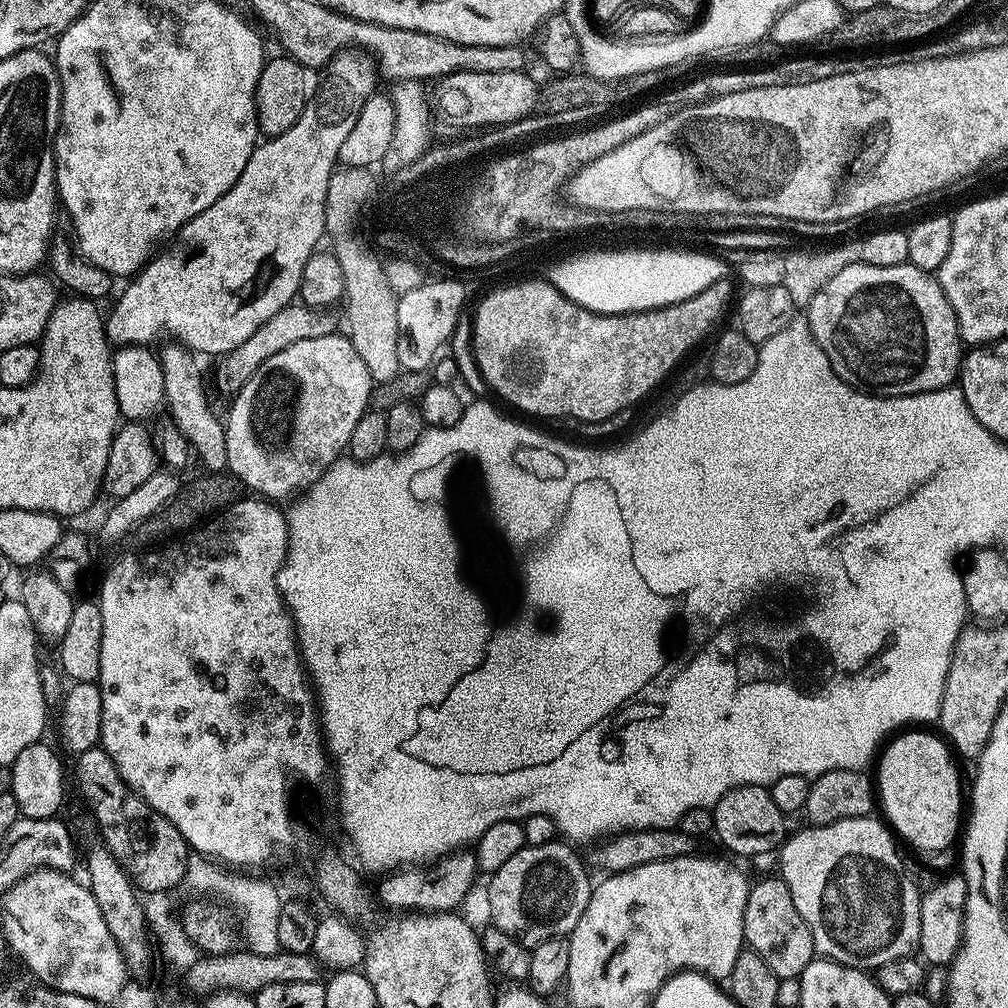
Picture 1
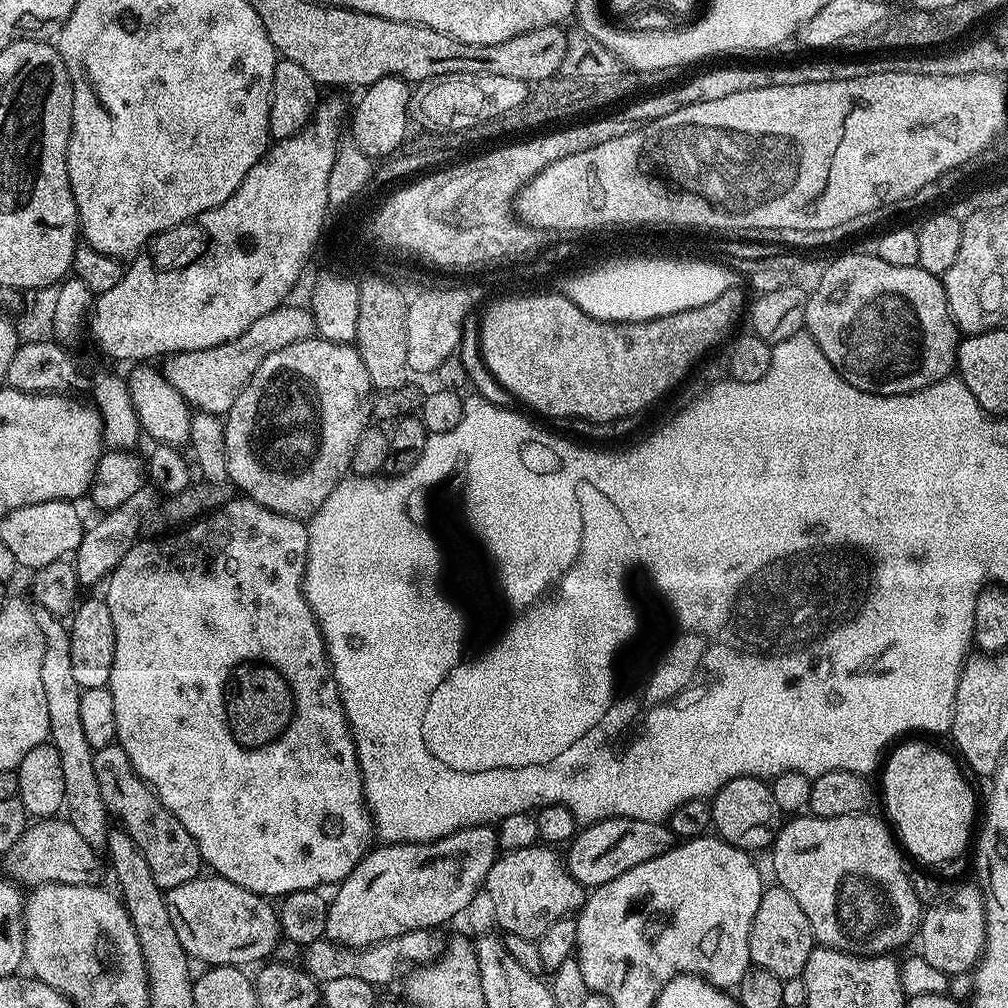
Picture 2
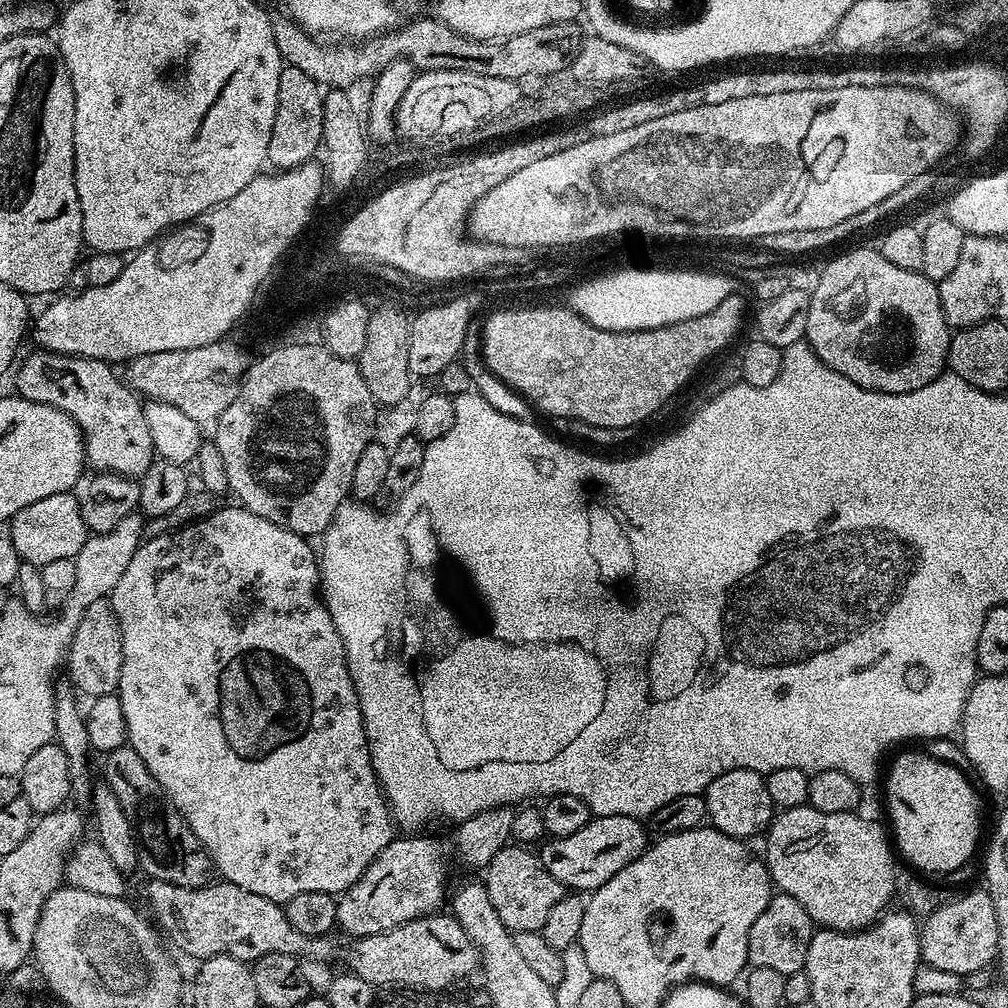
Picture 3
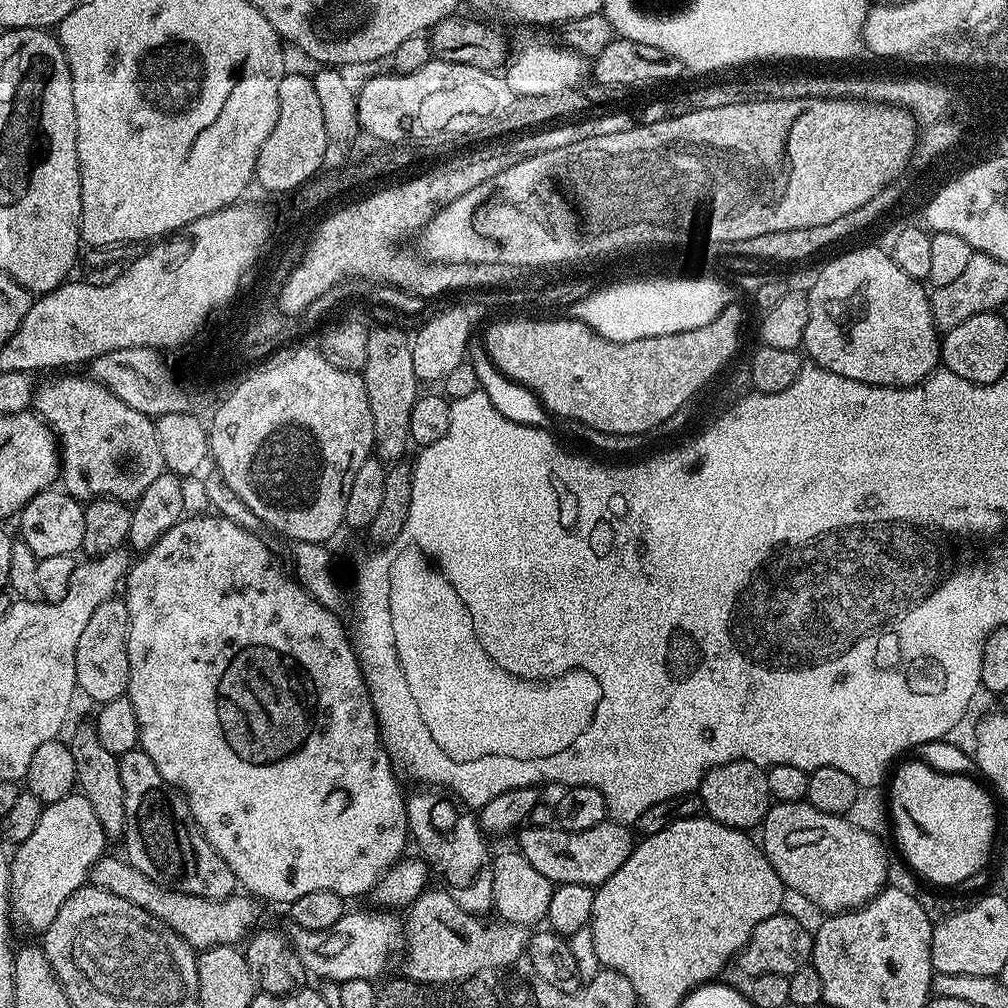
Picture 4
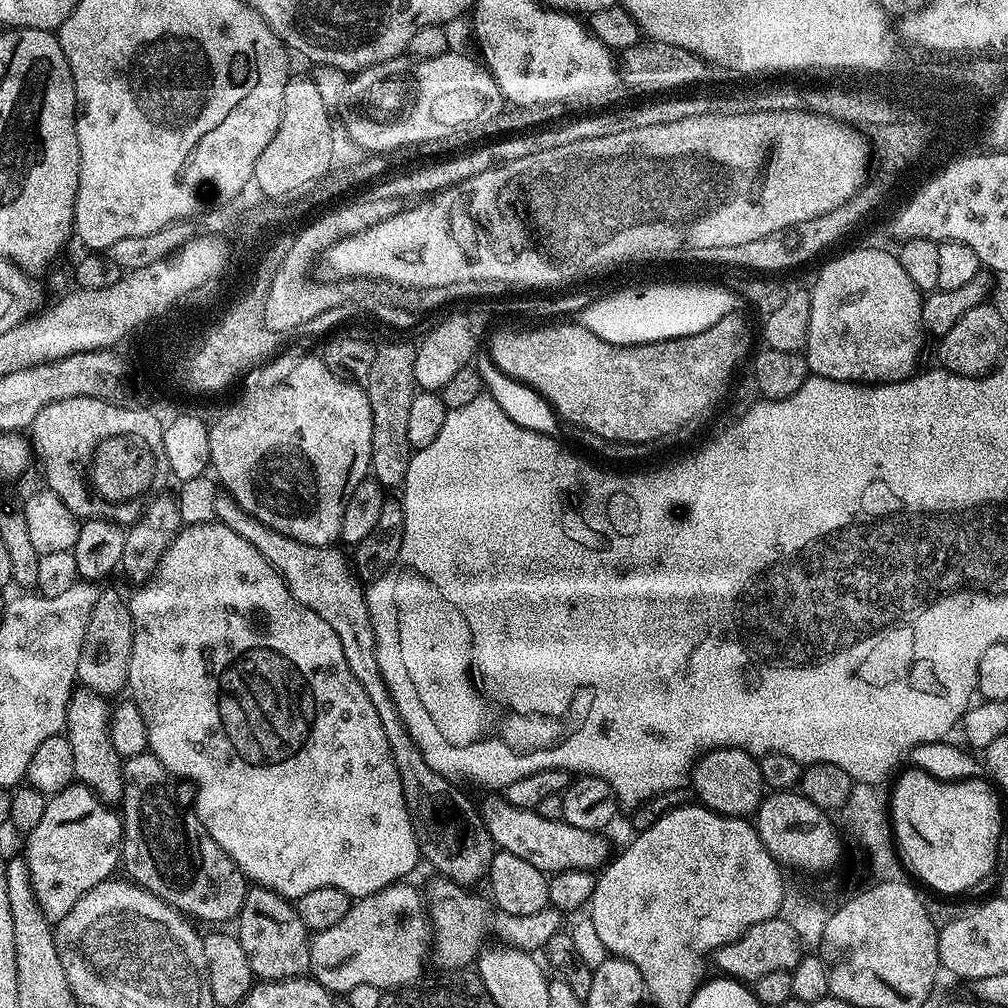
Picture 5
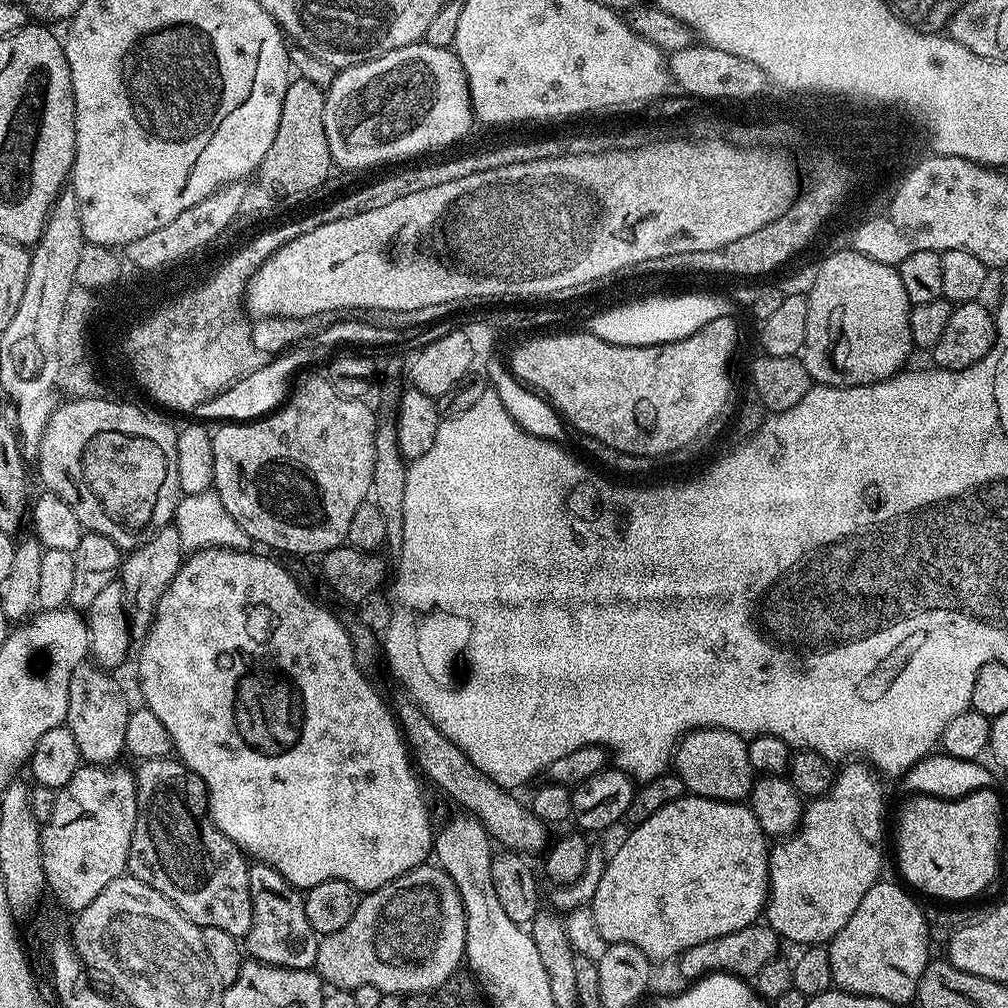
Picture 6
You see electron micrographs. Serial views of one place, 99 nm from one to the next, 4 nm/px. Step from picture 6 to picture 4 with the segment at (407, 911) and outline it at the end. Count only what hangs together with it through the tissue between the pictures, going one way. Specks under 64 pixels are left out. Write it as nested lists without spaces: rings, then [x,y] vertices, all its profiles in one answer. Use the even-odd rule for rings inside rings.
[[[345,911],[342,918],[338,918],[338,922],[334,922],[334,926],[330,926],[326,930],[306,930],[305,928],[293,927],[290,932],[292,948],[298,954],[298,958],[302,958],[302,966],[305,973],[316,975],[320,980],[334,980],[343,982],[353,980],[354,978],[362,978],[363,980],[375,981],[376,976],[380,976],[388,968],[388,963],[392,960],[392,951],[397,951],[398,945],[404,939],[404,924],[401,917],[396,914],[380,914],[384,916],[375,916],[372,912],[352,912]]]

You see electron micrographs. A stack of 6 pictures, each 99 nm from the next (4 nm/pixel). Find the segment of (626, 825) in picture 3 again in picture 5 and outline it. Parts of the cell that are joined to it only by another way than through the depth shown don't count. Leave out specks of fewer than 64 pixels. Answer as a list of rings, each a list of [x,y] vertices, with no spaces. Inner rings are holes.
[[[500,794],[479,801],[478,807],[493,845],[499,851],[515,854],[525,862],[530,862],[530,866],[539,872],[551,874],[578,868],[600,870],[609,859],[608,844],[600,832],[578,830],[578,826],[570,826],[564,819],[542,818],[542,814],[531,808],[515,808]]]

